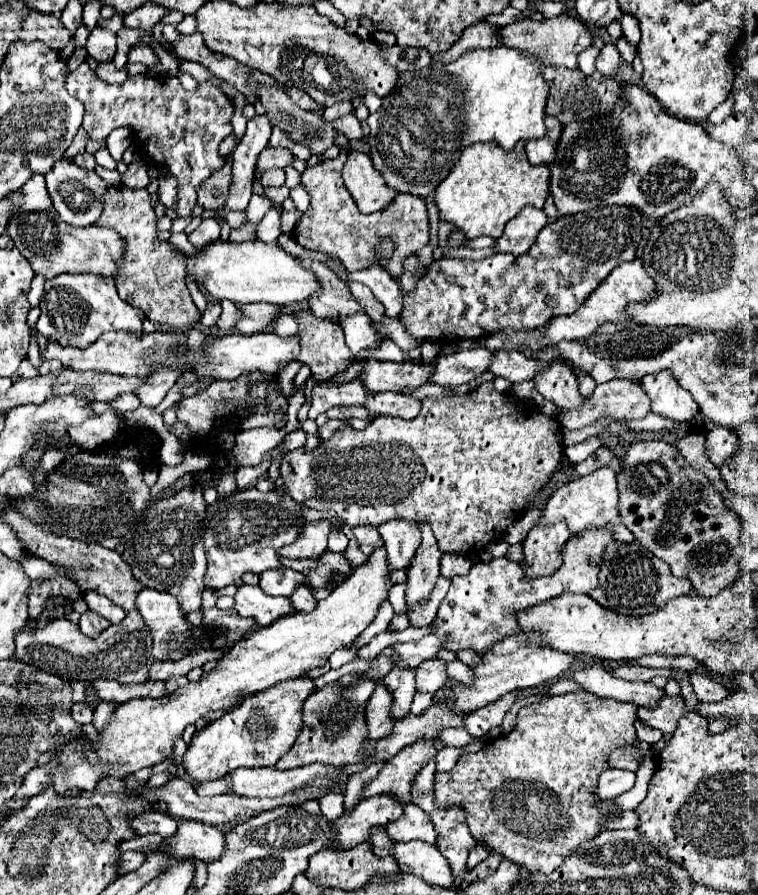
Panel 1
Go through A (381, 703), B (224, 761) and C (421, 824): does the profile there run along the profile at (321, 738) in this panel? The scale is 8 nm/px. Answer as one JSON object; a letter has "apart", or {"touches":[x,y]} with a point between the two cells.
{"A":{"touches":[364,709]},"B":{"touches":[299,730]},"C":"apart"}

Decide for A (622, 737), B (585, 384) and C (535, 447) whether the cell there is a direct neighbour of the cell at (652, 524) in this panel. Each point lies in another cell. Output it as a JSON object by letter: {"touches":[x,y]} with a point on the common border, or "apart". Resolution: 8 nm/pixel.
{"A":"apart","B":"apart","C":"apart"}

